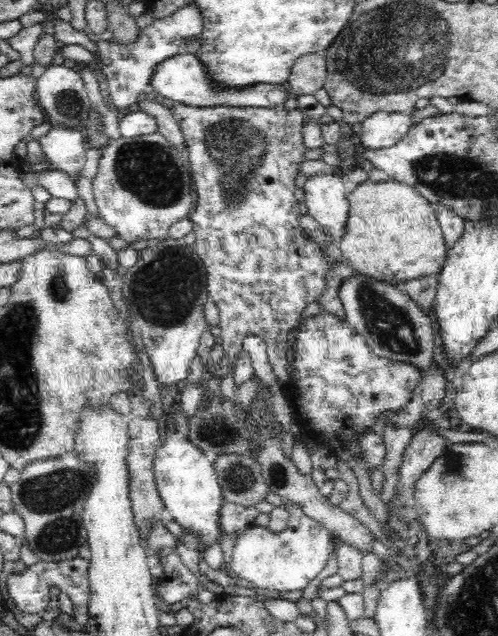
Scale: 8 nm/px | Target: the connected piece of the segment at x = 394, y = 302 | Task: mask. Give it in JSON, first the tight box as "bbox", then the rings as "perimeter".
{"bbox":[339,273,434,376],"perimeter":[[[358,273],[342,284],[339,299],[347,323],[364,336],[374,354],[393,361],[409,361],[421,369],[421,376],[428,374],[430,366],[434,364],[432,320],[408,296],[408,293],[394,285]]]}

